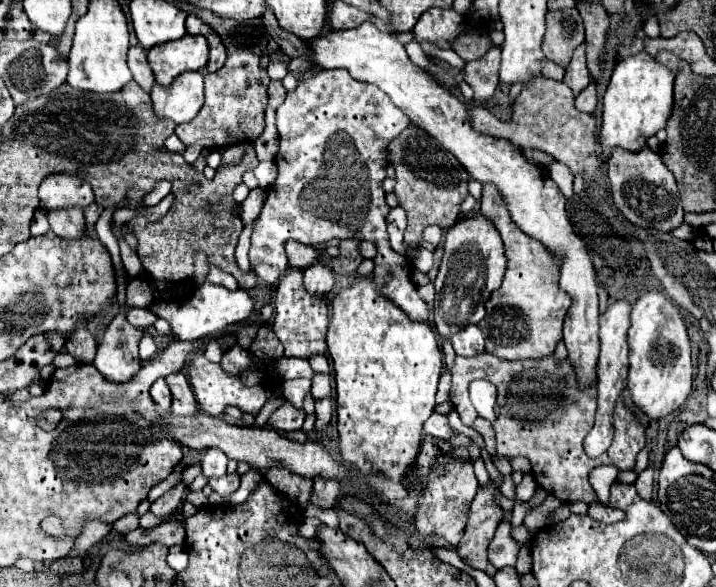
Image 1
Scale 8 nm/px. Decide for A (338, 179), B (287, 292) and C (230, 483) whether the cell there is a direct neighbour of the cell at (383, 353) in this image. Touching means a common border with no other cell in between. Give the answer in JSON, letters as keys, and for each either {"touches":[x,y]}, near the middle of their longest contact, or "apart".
{"A":{"touches":[396,303]},"B":{"touches":[328,325]},"C":"apart"}

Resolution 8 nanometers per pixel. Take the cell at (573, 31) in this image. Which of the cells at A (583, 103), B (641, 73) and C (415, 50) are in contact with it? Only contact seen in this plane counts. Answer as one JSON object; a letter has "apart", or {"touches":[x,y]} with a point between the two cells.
{"A":"apart","B":"apart","C":"apart"}

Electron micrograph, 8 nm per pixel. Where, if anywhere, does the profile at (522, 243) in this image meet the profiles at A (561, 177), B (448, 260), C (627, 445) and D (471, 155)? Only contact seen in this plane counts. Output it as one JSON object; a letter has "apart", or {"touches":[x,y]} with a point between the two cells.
{"A":"apart","B":{"touches":[505,256]},"C":{"touches":[516,359]},"D":{"touches":[542,245]}}

